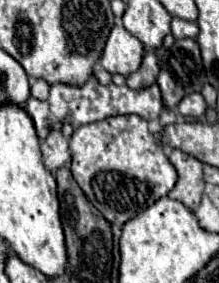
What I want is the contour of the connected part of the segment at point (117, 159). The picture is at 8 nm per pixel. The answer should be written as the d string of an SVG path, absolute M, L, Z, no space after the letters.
M131 114L131 116L111 116L101 122L79 126L73 136L69 138L71 148L71 172L87 200L111 222L117 226L123 226L127 220L135 218L139 212L149 208L159 198L167 196L169 190L173 190L177 182L177 172L169 158L163 154L161 144L153 138L153 134L147 128L147 120Z

